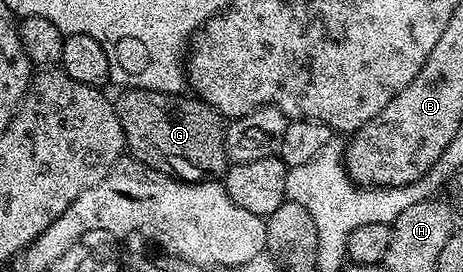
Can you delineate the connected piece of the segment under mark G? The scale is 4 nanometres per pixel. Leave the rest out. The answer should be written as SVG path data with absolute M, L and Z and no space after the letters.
M127 88L114 101L115 113L121 122L123 143L126 151L145 166L157 170L162 176L173 176L177 180L202 182L218 181L229 167L227 151L225 150L225 120L213 106L194 95L172 94L169 92L154 92L144 88Z

